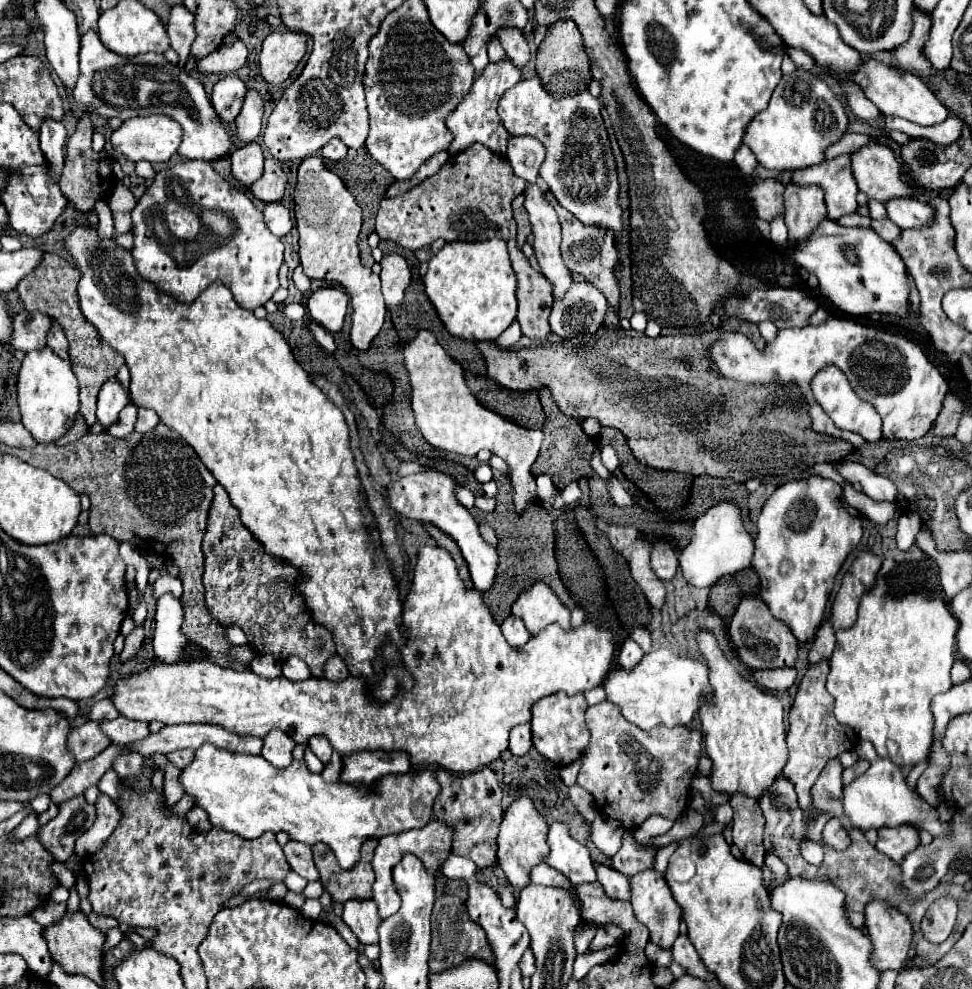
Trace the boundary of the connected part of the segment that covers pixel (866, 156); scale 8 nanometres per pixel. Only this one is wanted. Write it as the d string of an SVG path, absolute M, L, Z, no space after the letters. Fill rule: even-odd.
M867 143L851 153L851 165L857 187L867 197L885 203L887 197L913 197L915 193L905 181L901 163L895 159L893 151L881 143Z

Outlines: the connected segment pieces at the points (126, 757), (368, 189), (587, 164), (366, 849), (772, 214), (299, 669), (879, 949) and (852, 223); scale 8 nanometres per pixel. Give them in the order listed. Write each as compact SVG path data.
M125 751L119 757L115 757L113 769L117 771L117 775L121 779L129 779L133 775L141 775L143 773L143 757L139 753L135 753L135 751Z
M357 155L353 161L339 161L331 163L327 161L327 167L337 173L347 189L357 199L359 207L363 209L363 227L359 233L359 249L361 253L371 253L371 247L367 245L367 237L375 231L375 215L379 209L379 203L383 201L389 185L395 181L377 161L373 161L369 155Z
M533 77L519 81L501 97L499 117L513 137L529 135L545 145L547 159L541 165L539 173L559 205L571 211L583 225L595 225L613 231L615 241L619 243L623 231L619 177L615 155L609 145L609 135L603 125L599 99L589 91L555 99L545 93L539 79Z
M377 839L365 841L361 849L361 861L351 871L343 873L343 869L337 865L337 857L333 857L333 851L327 845L313 845L313 859L317 861L317 869L321 873L321 883L329 891L331 899L337 903L347 903L351 899L363 901L371 899L373 895L373 881L375 871L371 867L373 853L377 847Z
M777 179L755 181L755 185L749 191L749 199L753 201L753 207L755 207L759 219L771 223L775 217L785 215L783 191L785 191L785 187Z
M289 657L283 663L283 677L291 679L291 681L303 681L303 679L311 677L311 671L301 657Z
M873 899L865 905L865 919L869 939L873 941L873 965L881 971L899 971L907 959L913 935L907 915L887 901Z
M851 213L851 215L841 217L837 223L843 225L843 227L869 227L871 225L871 219L869 217L861 217L857 213Z

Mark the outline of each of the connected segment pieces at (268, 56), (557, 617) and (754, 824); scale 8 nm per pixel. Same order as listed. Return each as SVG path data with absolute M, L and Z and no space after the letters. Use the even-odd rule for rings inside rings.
M289 29L273 31L263 41L261 75L267 83L283 83L307 53L307 35Z
M535 583L523 591L513 603L513 615L523 619L531 635L537 635L551 623L559 623L561 629L569 629L569 609L545 583Z
M733 797L733 843L743 853L743 859L755 867L763 867L765 847L763 847L763 825L765 817L759 803L749 797Z

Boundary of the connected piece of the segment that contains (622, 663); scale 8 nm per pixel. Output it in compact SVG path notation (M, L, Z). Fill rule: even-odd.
M627 639L619 651L619 667L621 669L633 669L641 661L641 657L643 657L641 647L633 639Z

